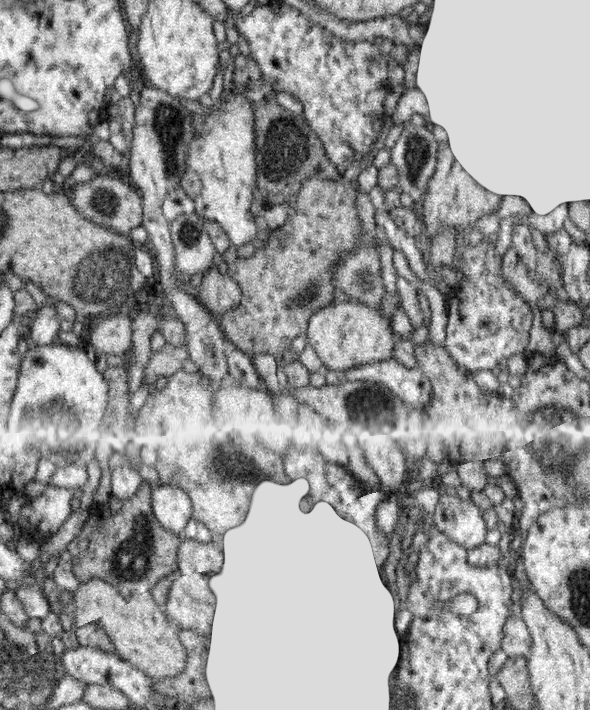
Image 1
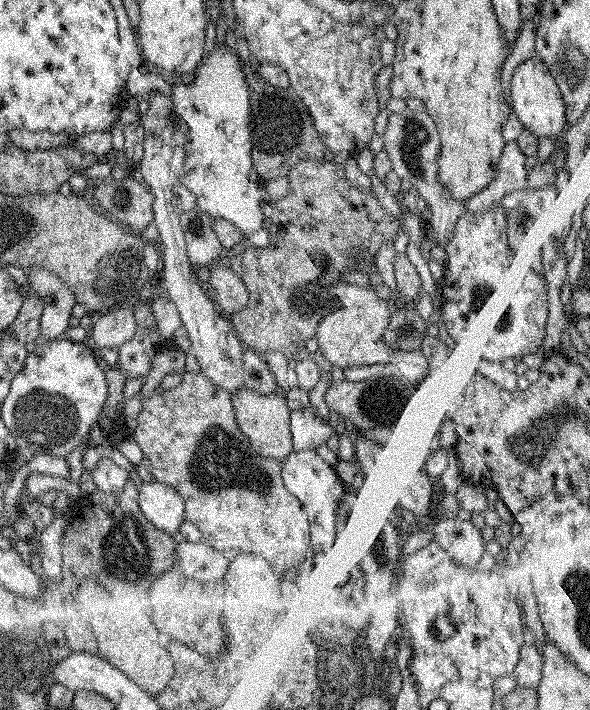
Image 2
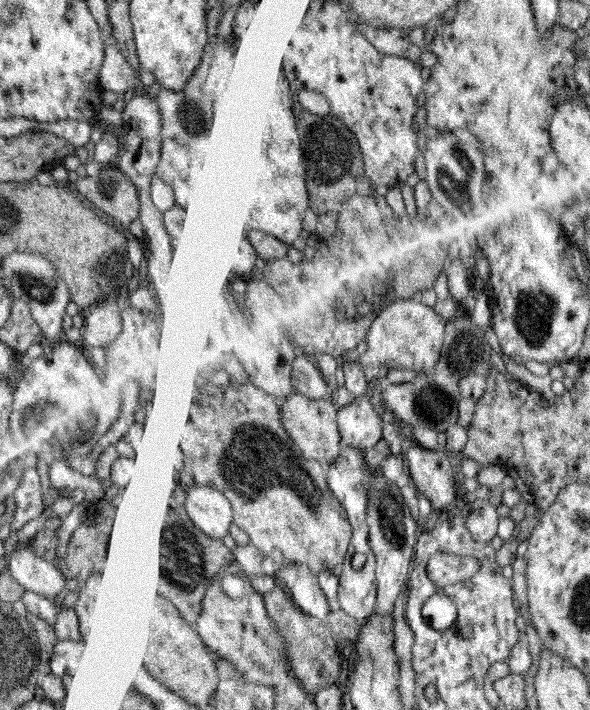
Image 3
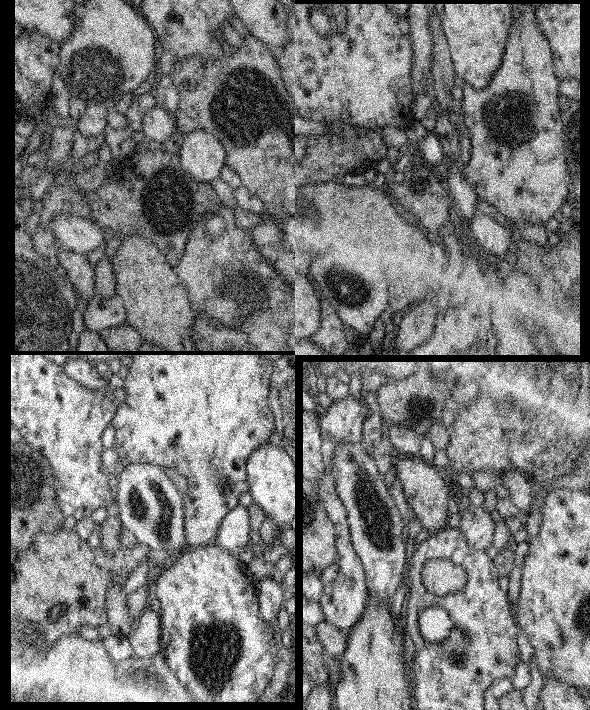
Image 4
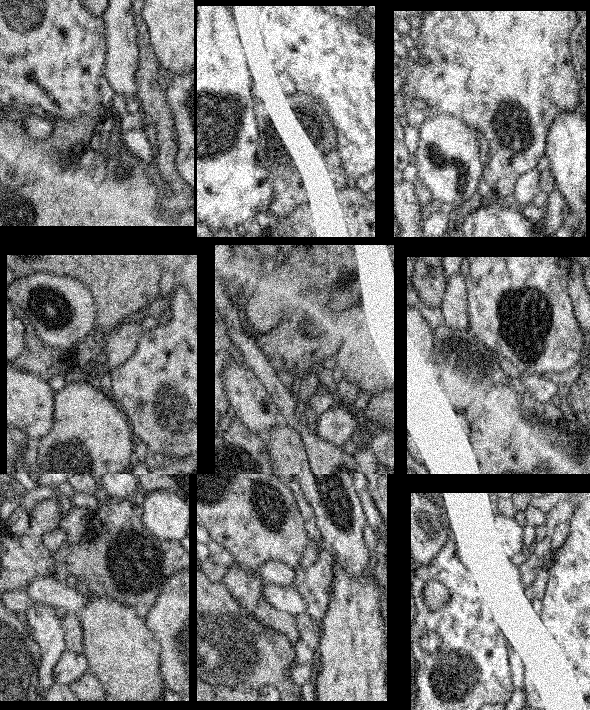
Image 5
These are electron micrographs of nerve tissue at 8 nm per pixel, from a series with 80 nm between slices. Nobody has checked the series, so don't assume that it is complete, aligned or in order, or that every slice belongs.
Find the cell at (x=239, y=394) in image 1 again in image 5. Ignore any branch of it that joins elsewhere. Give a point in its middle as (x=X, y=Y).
(x=289, y=461)

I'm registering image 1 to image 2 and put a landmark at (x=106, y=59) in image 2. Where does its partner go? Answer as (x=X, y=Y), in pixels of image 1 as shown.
(x=94, y=59)

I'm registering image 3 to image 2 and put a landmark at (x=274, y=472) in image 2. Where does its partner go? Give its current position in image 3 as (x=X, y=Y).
(x=314, y=470)

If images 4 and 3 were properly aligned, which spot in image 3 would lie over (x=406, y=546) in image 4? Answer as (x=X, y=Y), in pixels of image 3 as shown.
(x=415, y=538)

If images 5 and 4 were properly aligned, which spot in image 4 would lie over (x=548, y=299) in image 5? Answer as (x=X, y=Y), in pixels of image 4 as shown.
(x=242, y=629)

